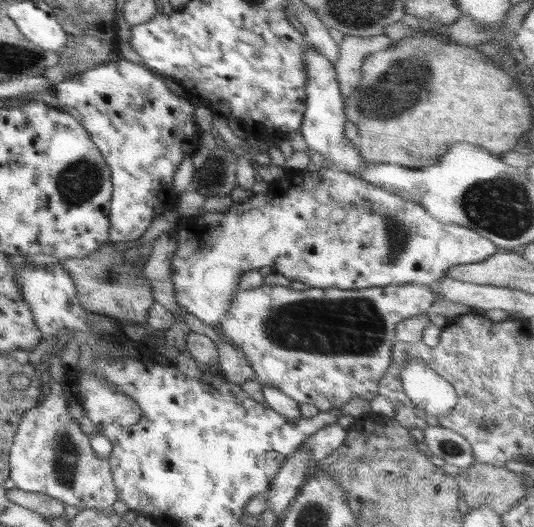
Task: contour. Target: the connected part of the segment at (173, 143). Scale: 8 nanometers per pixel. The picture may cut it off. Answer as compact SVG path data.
M126 58L106 61L78 76L70 77L56 85L53 94L58 102L57 107L67 111L86 129L90 139L104 155L106 165L110 167L113 184L108 214L110 240L127 242L139 239L159 214L164 215L166 211L177 209L180 194L174 191L174 173L182 159L193 157L200 149L203 133L194 120L196 107L187 95L175 94L151 68Z

